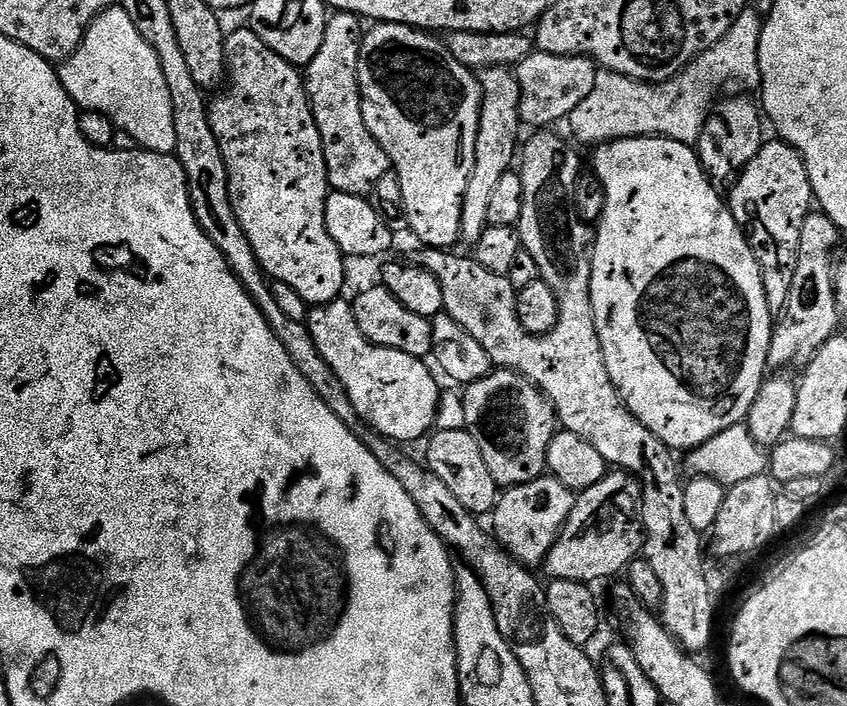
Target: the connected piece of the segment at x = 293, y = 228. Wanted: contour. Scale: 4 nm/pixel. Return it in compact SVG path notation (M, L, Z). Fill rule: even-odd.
M248 26L227 33L224 51L229 71L227 84L213 95L216 97L211 97L208 117L226 162L234 218L238 218L246 238L250 238L265 276L286 282L286 286L302 294L309 306L341 299L346 258L326 230L326 198L330 191L326 158L301 69L274 54Z

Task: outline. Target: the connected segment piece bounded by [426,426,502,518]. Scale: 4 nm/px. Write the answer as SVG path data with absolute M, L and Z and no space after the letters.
M460 426L448 428L445 432L436 430L431 433L427 444L426 467L438 478L442 478L442 483L450 489L450 494L454 494L454 498L458 498L458 502L462 502L462 506L466 506L466 510L470 510L477 518L491 514L502 489L496 483L494 474L490 474L486 458L482 458L482 450L472 435Z

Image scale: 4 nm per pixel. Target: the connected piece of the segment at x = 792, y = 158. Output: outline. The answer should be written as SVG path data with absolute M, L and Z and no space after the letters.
M769 139L758 150L758 154L754 154L752 161L740 171L739 176L735 177L732 186L732 193L727 193L726 196L726 205L748 239L750 250L758 262L769 310L773 314L783 313L798 266L798 242L802 242L802 222L814 208L812 187L804 159L801 158L800 151L791 148L783 140Z

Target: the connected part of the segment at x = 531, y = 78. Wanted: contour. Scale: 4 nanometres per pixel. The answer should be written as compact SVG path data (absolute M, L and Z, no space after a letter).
M533 51L523 62L515 67L516 80L520 90L520 118L528 127L548 128L552 123L567 119L567 116L577 108L590 94L597 80L598 66L588 56L564 56L546 54L545 52Z

